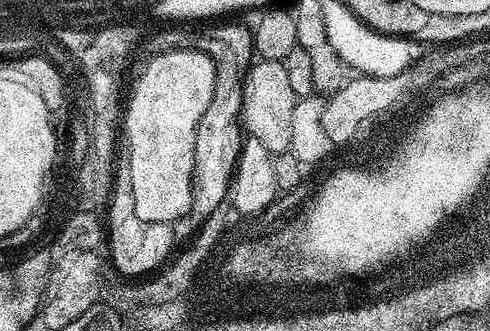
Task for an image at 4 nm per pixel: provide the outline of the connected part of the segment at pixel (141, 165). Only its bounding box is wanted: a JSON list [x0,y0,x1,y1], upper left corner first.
[125,51,214,224]

